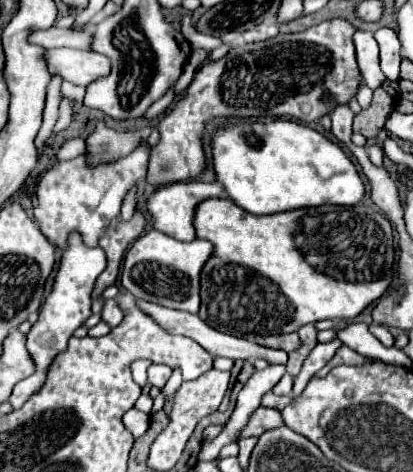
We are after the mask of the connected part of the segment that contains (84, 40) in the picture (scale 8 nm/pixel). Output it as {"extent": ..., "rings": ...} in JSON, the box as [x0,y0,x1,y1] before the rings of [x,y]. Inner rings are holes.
{"extent":[29,27,93,49],"rings":[[[51,27],[45,31],[37,31],[29,37],[31,43],[37,43],[45,49],[53,47],[73,47],[73,49],[89,49],[93,43],[93,33],[87,29],[59,29]]]}

